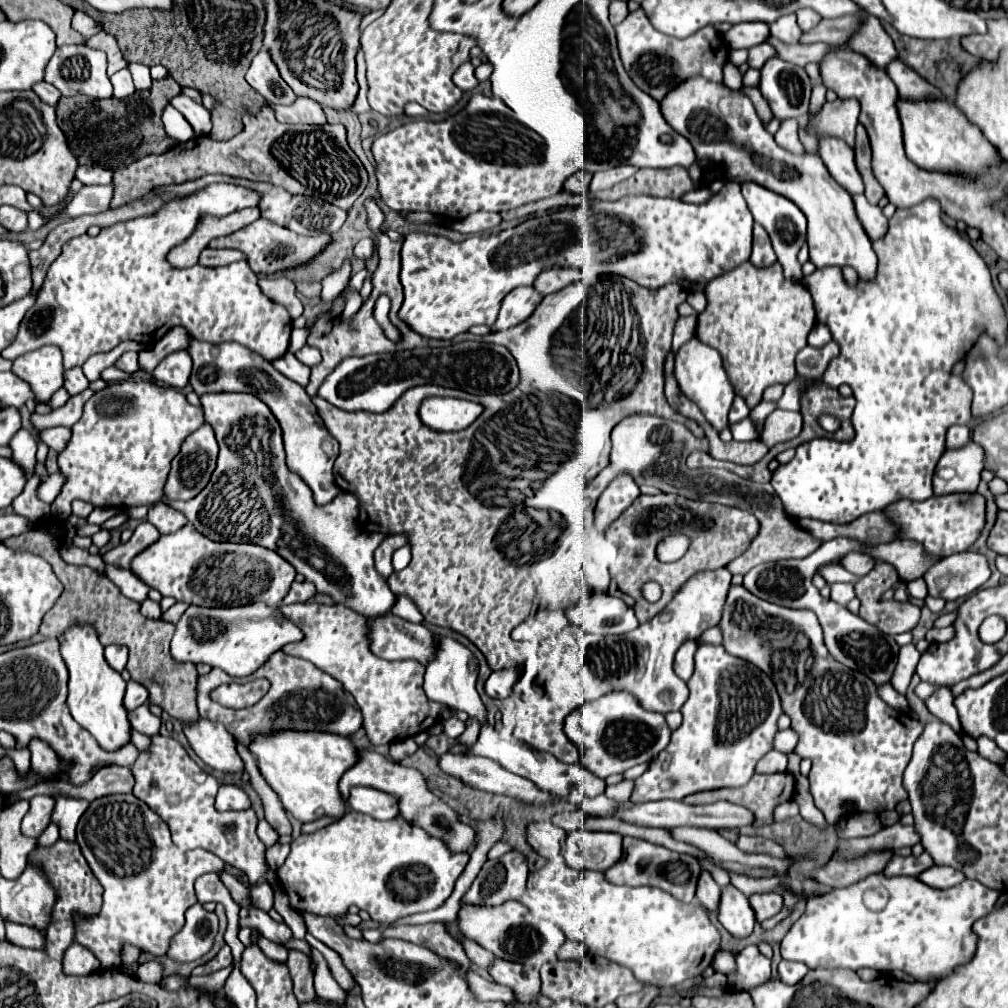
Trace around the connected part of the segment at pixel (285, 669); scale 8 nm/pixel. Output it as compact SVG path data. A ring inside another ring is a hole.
M276 652L258 672L254 672L254 678L266 678L270 682L270 690L266 696L244 710L234 710L220 706L210 698L210 692L218 688L224 682L244 682L242 678L232 678L230 674L212 668L210 674L198 678L198 714L200 718L208 718L212 722L220 722L226 726L234 738L242 740L244 746L250 744L250 740L256 734L272 732L272 730L320 730L320 732L332 732L340 736L350 736L362 726L360 710L356 708L354 698L344 690L344 686L316 668L312 662L306 662L302 658L288 656L284 652Z

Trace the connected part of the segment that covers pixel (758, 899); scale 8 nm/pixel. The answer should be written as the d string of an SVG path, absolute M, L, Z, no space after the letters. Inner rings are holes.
M764 892L754 894L748 898L752 910L756 912L756 920L764 922L782 910L782 896L778 892Z

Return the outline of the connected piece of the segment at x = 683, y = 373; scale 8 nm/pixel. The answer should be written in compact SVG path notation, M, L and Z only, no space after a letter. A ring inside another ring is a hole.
M692 338L678 350L674 372L676 372L676 380L680 384L680 390L692 402L698 404L698 408L702 410L706 420L716 430L726 428L728 426L728 412L730 412L730 406L732 406L732 400L734 400L734 390L732 390L732 386L728 382L728 376L724 372L720 354L714 348L702 344L698 338Z

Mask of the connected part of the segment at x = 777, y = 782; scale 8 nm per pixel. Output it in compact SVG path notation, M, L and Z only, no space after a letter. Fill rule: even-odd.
M754 774L750 782L742 788L716 788L706 792L696 792L684 798L686 804L712 804L718 800L730 800L756 814L758 826L772 824L772 810L780 802L794 796L792 774Z

